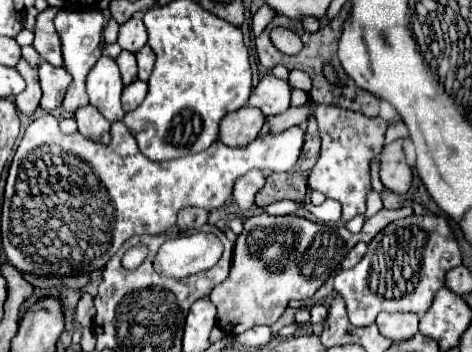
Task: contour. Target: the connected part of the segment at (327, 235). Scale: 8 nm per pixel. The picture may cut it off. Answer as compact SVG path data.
M399 208L399 210L379 210L373 218L365 220L365 226L359 234L351 234L345 226L325 226L325 224L315 224L305 218L299 218L295 214L291 216L269 216L269 214L257 214L249 220L245 220L243 232L239 234L233 250L233 260L231 260L231 270L229 276L213 288L211 292L211 302L217 306L217 326L225 330L227 334L239 334L245 332L257 324L273 326L285 312L287 304L291 300L307 300L313 298L313 294L325 284L325 280L341 266L343 258L347 252L359 242L371 242L377 232L381 232L387 224L399 218L411 216L411 208Z

